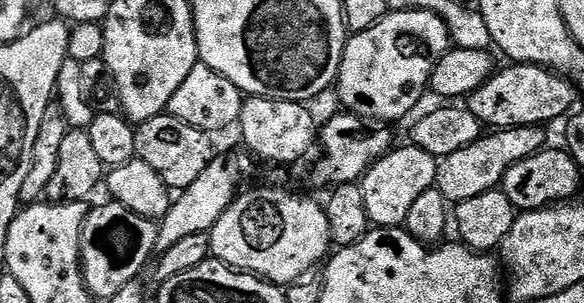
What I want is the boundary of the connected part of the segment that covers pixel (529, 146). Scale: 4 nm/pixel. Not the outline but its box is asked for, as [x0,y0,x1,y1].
[438,127,548,205]

